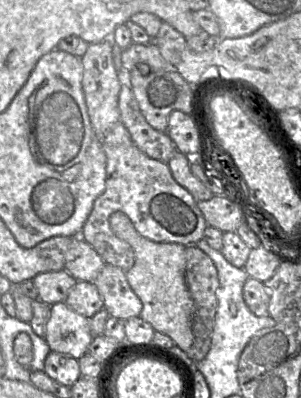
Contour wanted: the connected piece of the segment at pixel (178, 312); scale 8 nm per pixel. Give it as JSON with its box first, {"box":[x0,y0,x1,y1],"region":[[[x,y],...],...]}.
{"box":[109,211,194,352],"region":[[[121,211],[114,212],[109,222],[113,233],[127,242],[135,252],[134,265],[126,272],[126,278],[142,302],[140,317],[155,331],[171,337],[179,348],[187,352],[194,342],[194,301],[185,279],[186,246],[154,242],[141,236],[129,217]]]}

